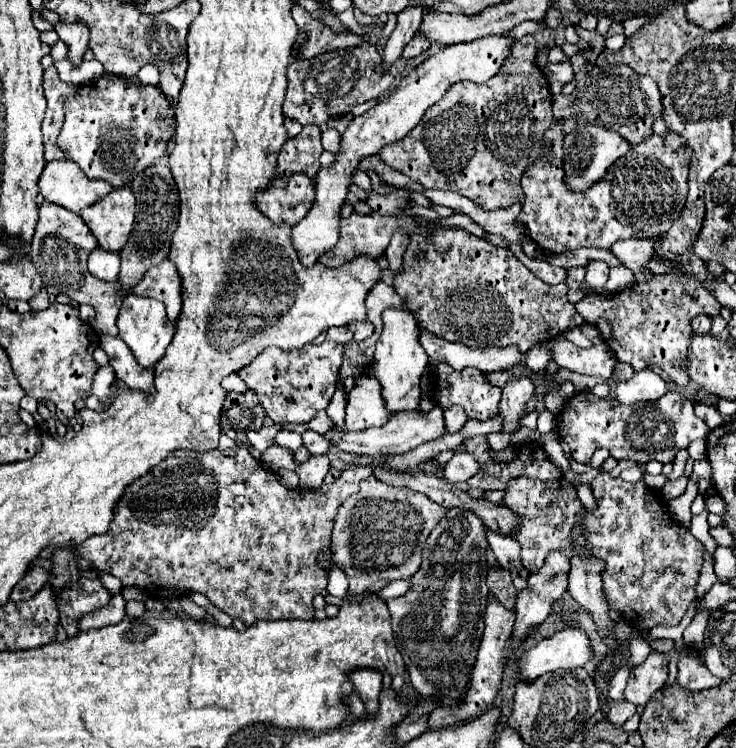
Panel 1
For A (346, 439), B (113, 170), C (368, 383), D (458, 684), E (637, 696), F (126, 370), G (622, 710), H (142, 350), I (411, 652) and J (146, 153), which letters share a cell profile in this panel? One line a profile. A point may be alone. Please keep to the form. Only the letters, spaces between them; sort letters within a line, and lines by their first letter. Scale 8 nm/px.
A
B J
C
D I
E
F
G
H

